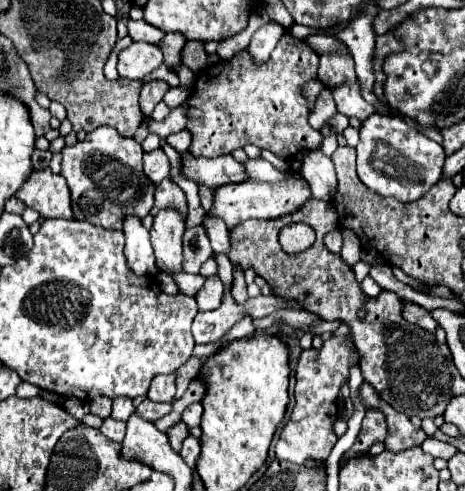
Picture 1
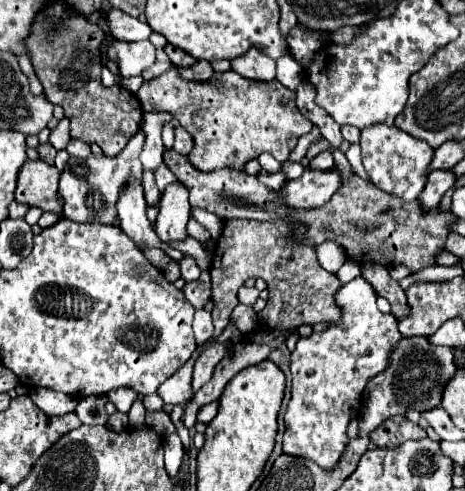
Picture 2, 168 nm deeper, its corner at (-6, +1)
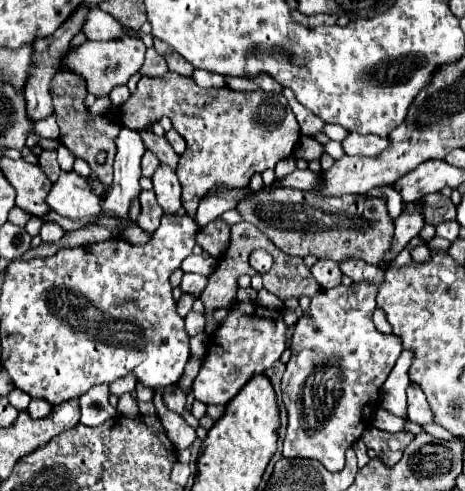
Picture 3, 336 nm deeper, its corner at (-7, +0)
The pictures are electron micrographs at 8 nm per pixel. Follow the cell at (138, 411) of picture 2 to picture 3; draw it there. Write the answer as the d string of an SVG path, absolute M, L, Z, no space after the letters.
M121 396L119 398L119 404L117 404L117 412L123 414L123 416L137 416L139 414L139 408L137 408L137 402L133 396Z

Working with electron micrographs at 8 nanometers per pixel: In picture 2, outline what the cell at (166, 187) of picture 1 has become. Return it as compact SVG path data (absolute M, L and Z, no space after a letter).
M160 165L154 173L156 173L156 179L158 179L158 189L160 189L160 191L164 191L170 183L176 183L176 181L178 181L176 175L174 175L166 165Z

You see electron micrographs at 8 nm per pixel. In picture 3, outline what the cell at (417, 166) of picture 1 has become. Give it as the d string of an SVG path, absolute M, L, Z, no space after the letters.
M349 134L341 146L345 154L351 156L377 156L387 148L389 140L387 138L379 138L379 136L361 136L361 134Z

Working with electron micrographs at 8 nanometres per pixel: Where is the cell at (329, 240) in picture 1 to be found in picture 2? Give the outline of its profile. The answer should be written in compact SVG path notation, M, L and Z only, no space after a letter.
M324 241L318 245L318 259L322 267L330 273L338 273L338 269L346 263L346 251L336 241Z

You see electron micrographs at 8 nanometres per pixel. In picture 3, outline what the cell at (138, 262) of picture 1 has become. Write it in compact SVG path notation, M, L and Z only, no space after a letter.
M121 128L119 136L115 138L117 154L113 162L113 184L105 186L107 196L103 198L103 208L117 212L121 218L127 218L129 204L135 196L141 194L139 178L141 178L141 156L145 152L141 134L131 128Z

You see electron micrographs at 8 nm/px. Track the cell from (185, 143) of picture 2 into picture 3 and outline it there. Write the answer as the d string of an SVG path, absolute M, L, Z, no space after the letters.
M169 130L169 132L165 134L165 138L167 138L167 142L173 146L173 150L175 150L179 156L185 152L185 140L183 140L175 130Z

